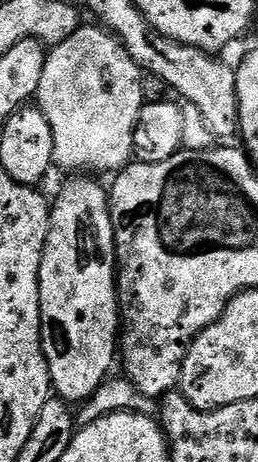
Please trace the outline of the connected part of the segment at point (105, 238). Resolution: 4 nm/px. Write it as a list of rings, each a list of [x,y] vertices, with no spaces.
[[[80,175],[77,181],[72,181],[60,194],[56,201],[51,202],[52,218],[50,219],[50,231],[46,239],[46,247],[42,255],[42,267],[40,268],[40,342],[44,345],[44,358],[48,360],[48,370],[52,376],[53,390],[63,400],[69,403],[84,403],[92,395],[113,371],[112,360],[118,357],[118,330],[121,328],[120,311],[118,308],[118,294],[116,292],[116,240],[114,239],[114,227],[112,226],[112,211],[110,208],[110,193],[96,180],[88,175]]]

